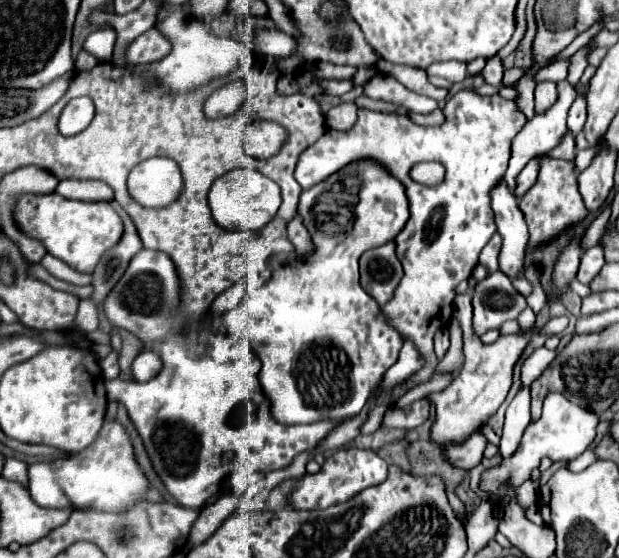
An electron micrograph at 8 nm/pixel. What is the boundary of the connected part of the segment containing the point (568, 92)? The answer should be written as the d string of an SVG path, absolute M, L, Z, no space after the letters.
M566 80L566 82L560 82L558 84L558 102L546 112L546 114L536 114L530 122L526 122L526 126L522 128L522 132L514 138L514 144L512 144L512 158L510 158L510 164L508 164L508 170L504 174L504 180L506 184L510 186L510 190L514 190L516 186L516 176L520 174L520 170L528 164L528 160L532 160L536 154L542 154L544 150L542 148L548 148L548 152L552 148L556 148L560 144L560 140L564 138L564 134L568 132L566 128L566 114L568 114L568 108L572 106L572 102L576 100L578 92L576 88Z

